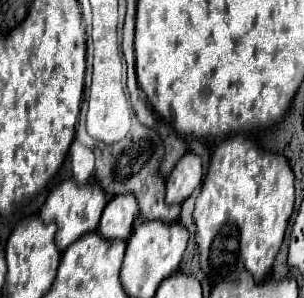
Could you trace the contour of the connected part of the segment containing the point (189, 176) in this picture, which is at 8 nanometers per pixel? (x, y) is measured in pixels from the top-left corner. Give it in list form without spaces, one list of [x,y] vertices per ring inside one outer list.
[[[185,153],[169,177],[165,179],[167,183],[167,197],[165,201],[171,203],[183,203],[201,183],[203,177],[203,167],[201,167],[201,157],[195,153]]]

